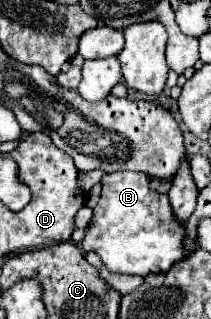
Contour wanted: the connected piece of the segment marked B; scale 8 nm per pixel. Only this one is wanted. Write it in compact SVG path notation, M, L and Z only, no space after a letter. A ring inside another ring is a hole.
M142 172L102 176L102 194L80 246L84 252L96 252L110 270L138 276L168 272L176 262L190 256L186 250L186 224L174 216L166 194L150 190L148 176Z

